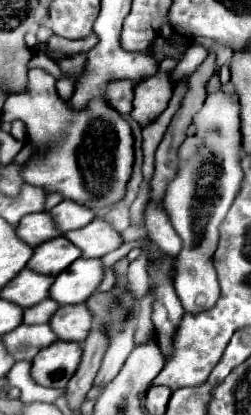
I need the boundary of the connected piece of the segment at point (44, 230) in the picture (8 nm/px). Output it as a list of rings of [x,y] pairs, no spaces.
[[[38,212],[38,214],[28,214],[20,220],[16,226],[20,238],[24,242],[30,242],[34,248],[40,246],[42,242],[48,242],[56,236],[62,236],[62,232],[56,228],[52,216],[48,212]]]

